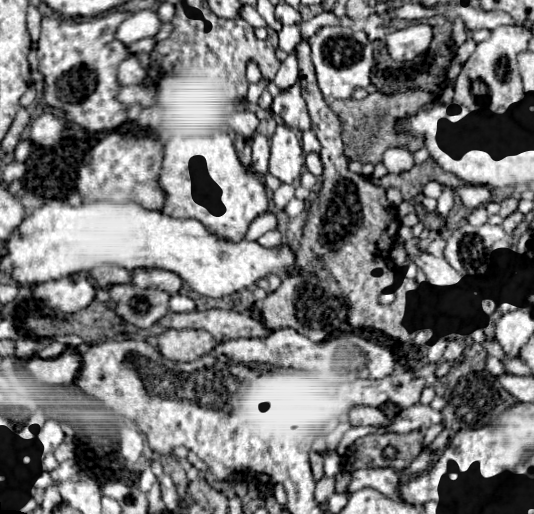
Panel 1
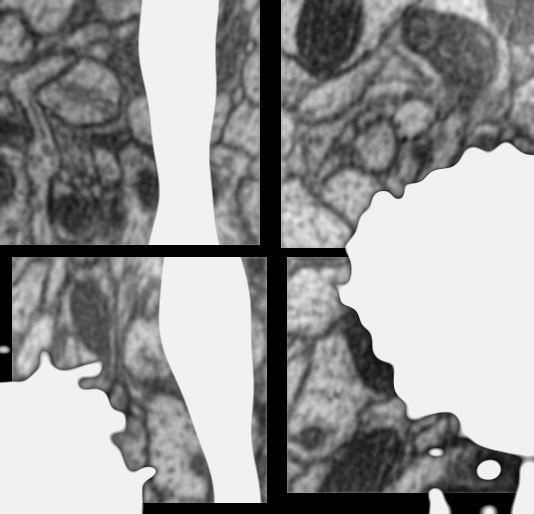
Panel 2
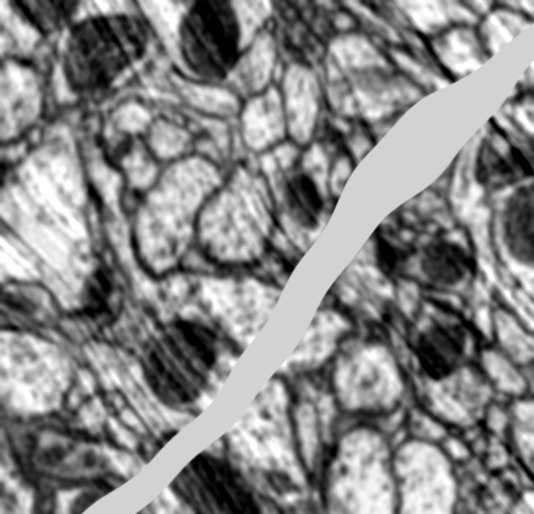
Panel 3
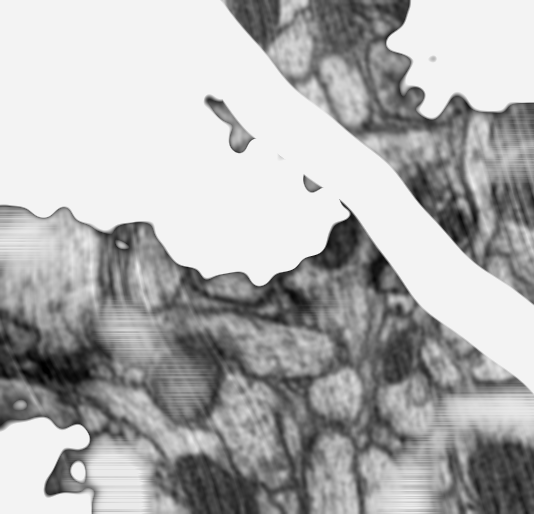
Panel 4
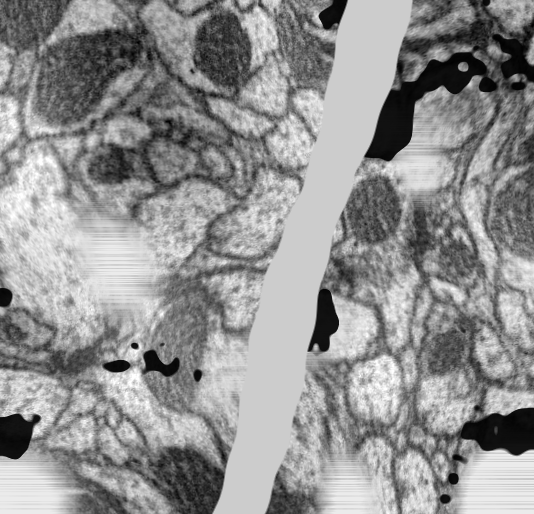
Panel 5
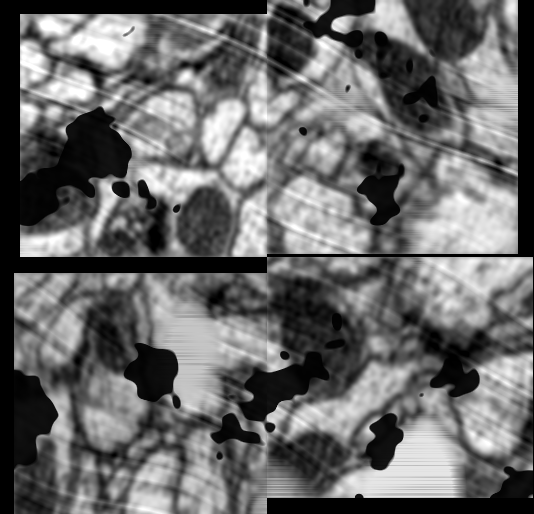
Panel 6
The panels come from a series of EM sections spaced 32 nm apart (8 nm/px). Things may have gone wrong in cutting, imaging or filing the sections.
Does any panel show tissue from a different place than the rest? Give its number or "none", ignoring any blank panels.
1

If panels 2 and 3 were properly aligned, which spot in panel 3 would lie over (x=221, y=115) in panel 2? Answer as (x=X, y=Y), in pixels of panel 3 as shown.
(x=290, y=97)

